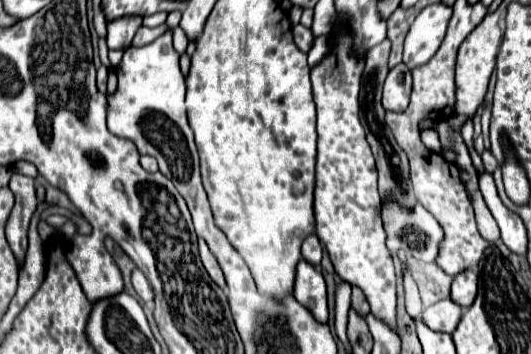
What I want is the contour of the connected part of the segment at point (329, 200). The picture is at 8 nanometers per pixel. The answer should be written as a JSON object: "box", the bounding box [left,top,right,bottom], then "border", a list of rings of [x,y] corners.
{"box":[311,25,397,333],"border":[[[335,25],[331,51],[311,67],[313,99],[317,105],[317,163],[315,163],[315,235],[325,245],[335,273],[357,285],[369,301],[371,315],[397,333],[395,323],[395,267],[385,245],[381,199],[373,153],[359,121],[359,83],[365,59],[353,55],[349,27]]]}

